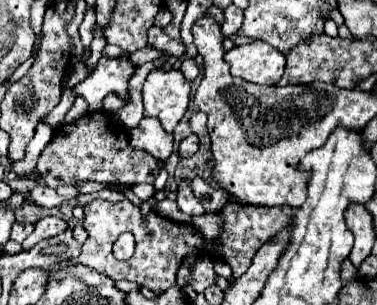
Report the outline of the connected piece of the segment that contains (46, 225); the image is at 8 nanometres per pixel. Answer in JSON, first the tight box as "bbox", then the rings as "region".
{"bbox":[22,216,68,250],"region":[[[56,216],[42,218],[42,220],[38,220],[38,222],[34,224],[34,232],[32,232],[32,236],[28,236],[28,238],[22,242],[22,248],[28,250],[28,248],[32,248],[36,242],[40,242],[42,238],[56,236],[56,234],[60,234],[60,232],[66,230],[66,228],[68,228],[68,224],[66,224],[66,220],[62,220],[62,218],[56,218]]]}

